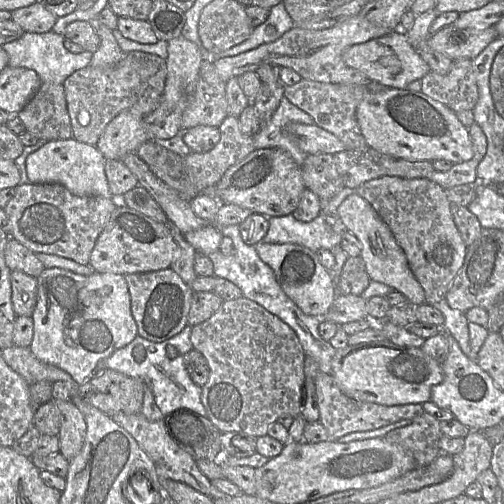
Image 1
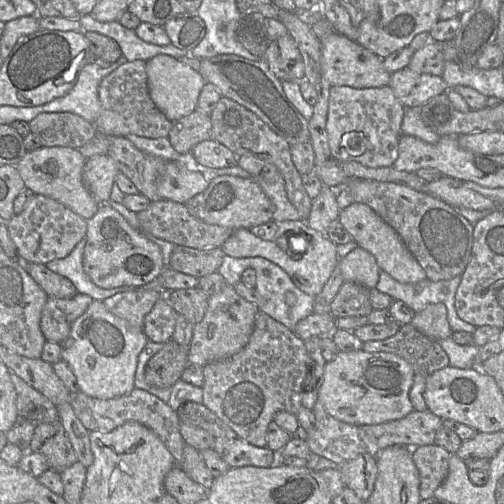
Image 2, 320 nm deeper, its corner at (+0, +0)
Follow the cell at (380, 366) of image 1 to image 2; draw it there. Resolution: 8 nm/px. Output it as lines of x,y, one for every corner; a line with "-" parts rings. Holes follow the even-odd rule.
362,349
342,352
326,362
317,401
337,420
352,425
374,425
399,420
414,410
409,399
415,372
400,356

